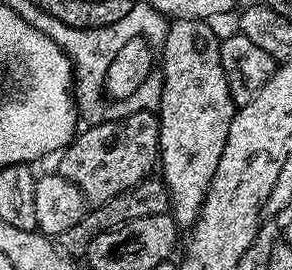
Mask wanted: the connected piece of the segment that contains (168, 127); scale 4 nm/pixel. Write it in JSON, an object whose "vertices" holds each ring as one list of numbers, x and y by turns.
{"vertices":[[201,18,173,19,160,51,162,94,156,107,160,178,169,194,169,213,182,228,193,226,198,218,236,109,220,64,220,38,210,26]]}

